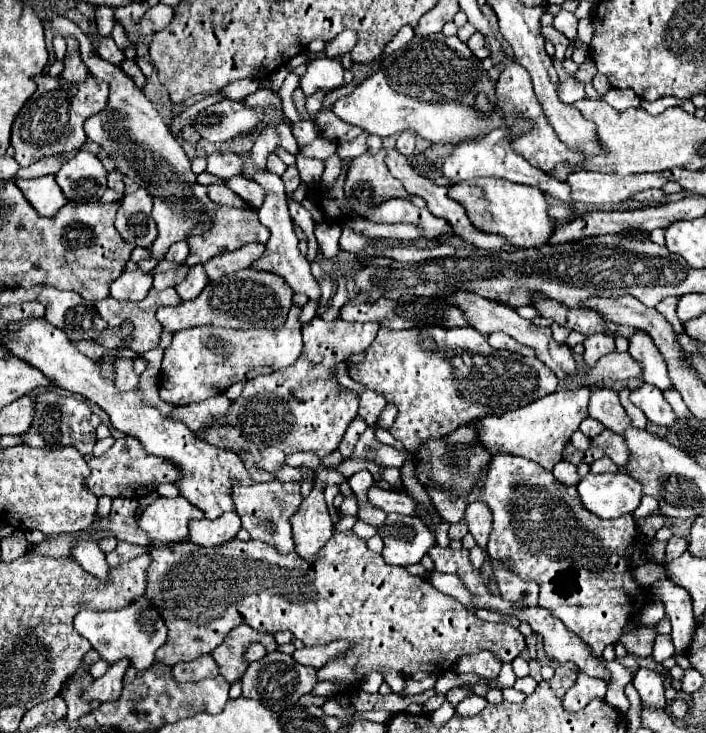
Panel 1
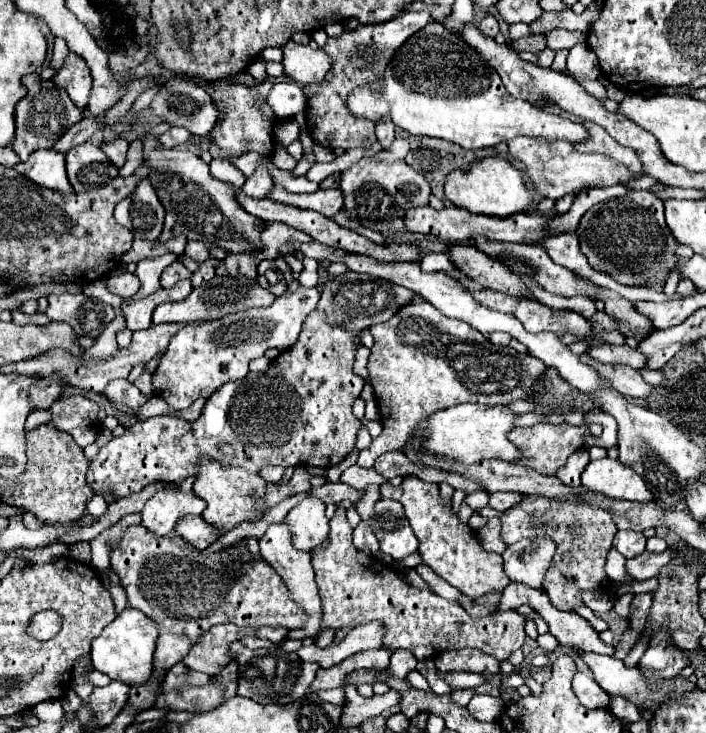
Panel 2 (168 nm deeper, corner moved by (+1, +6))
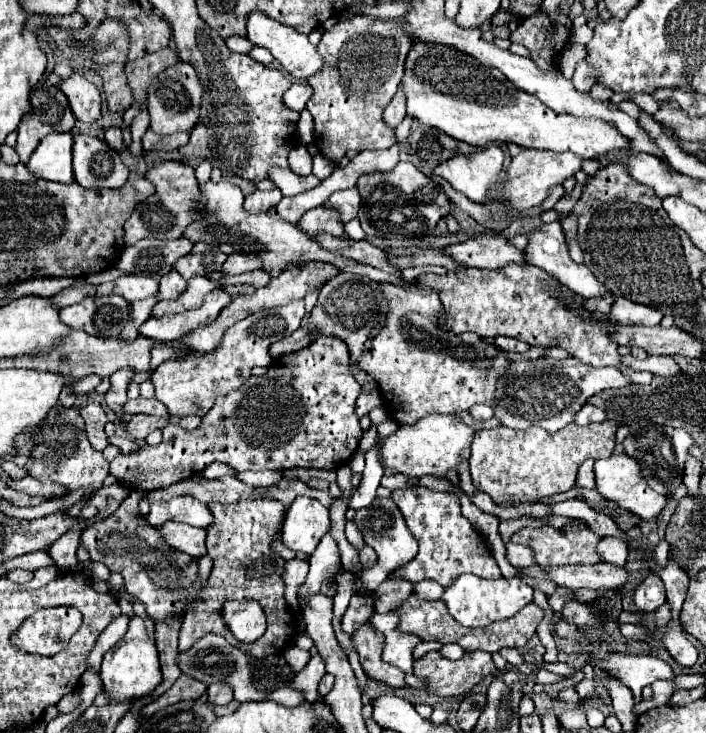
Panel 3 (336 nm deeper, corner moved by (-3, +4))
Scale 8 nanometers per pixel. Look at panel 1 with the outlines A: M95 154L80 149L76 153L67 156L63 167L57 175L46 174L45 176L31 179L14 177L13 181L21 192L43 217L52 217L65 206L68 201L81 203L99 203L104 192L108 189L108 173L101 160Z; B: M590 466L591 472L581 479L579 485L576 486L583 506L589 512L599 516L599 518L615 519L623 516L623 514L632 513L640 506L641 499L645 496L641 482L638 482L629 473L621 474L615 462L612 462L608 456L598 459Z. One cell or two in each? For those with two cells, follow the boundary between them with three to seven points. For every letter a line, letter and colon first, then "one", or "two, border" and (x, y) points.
A: two, border (55, 175), (56, 183), (68, 200)
B: two, border (618, 471), (604, 472), (591, 472)

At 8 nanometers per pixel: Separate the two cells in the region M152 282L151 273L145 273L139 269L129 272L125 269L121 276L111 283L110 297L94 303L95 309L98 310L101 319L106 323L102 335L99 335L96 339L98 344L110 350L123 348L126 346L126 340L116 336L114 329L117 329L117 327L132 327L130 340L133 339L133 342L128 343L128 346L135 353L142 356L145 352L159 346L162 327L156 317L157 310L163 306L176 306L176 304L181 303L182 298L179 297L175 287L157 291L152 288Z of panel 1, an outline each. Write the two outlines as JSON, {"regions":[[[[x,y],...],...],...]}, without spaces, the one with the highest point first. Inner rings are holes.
{"regions":[[[[141,270],[124,272],[110,285],[110,297],[120,301],[140,302],[152,288],[152,274]]],[[[169,287],[163,291],[157,291],[155,288],[151,288],[147,293],[147,297],[140,302],[120,301],[111,297],[99,300],[97,303],[94,303],[94,305],[101,319],[105,321],[106,328],[103,330],[102,335],[99,335],[96,339],[96,342],[110,350],[123,348],[126,346],[126,340],[116,336],[114,329],[117,329],[117,327],[132,327],[130,340],[133,339],[133,342],[128,343],[128,346],[131,350],[134,350],[135,353],[142,356],[142,354],[152,350],[152,348],[157,348],[160,343],[159,338],[162,334],[162,327],[156,317],[157,310],[163,306],[176,306],[176,304],[181,303],[181,301],[182,298],[179,297],[179,293],[176,292],[175,287]]]]}

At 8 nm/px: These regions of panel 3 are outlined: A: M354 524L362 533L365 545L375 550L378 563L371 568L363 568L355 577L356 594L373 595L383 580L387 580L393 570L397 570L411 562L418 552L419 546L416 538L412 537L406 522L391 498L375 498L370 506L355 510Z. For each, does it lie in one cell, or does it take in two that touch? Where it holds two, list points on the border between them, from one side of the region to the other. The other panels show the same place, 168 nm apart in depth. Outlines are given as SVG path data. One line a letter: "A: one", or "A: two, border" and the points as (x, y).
A: one

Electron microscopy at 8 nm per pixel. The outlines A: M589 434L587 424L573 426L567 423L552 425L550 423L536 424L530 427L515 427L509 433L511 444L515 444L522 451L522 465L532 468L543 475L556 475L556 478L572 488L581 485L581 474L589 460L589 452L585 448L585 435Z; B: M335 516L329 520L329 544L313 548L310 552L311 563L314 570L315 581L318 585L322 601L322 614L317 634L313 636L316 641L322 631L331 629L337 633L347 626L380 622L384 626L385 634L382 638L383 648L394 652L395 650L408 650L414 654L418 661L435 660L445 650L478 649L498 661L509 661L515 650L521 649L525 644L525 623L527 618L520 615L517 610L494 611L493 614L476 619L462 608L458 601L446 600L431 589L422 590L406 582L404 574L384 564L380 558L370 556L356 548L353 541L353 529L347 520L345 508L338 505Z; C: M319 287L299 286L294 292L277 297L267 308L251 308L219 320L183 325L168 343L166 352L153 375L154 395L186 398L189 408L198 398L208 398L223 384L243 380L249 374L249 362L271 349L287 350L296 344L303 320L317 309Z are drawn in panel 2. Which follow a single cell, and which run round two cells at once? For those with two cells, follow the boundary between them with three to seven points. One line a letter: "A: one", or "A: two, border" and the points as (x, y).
A: two, border (584, 448), (574, 451), (555, 472), (556, 474)
B: one
C: one

